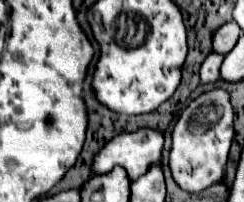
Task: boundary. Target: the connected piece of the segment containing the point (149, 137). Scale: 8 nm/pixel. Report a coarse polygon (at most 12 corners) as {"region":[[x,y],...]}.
{"region":[[123,132],[93,160],[93,172],[115,164],[137,180],[161,160],[163,132]]}

